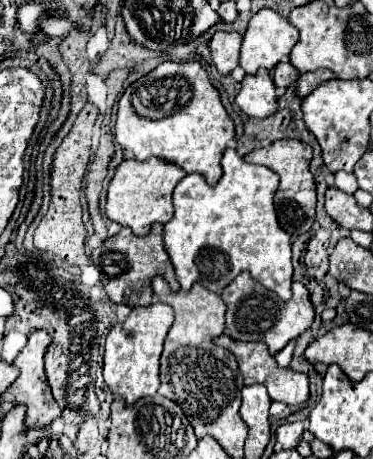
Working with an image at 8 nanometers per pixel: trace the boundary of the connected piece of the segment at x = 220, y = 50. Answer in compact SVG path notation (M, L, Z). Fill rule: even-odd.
M215 32L209 44L213 64L221 74L231 74L239 66L239 50L241 50L243 34L241 32Z

